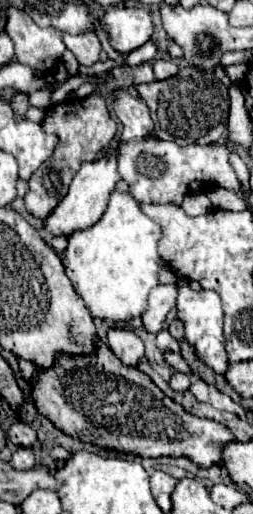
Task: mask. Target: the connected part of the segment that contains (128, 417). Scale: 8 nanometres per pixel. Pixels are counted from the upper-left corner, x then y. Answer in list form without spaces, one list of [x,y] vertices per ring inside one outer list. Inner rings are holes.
[[[103,344],[97,346],[95,356],[61,354],[49,370],[37,374],[33,398],[37,410],[61,432],[83,442],[87,440],[143,458],[185,456],[201,468],[211,468],[221,462],[223,448],[235,440],[227,426],[183,410],[183,406],[167,398],[149,376],[123,366]]]

